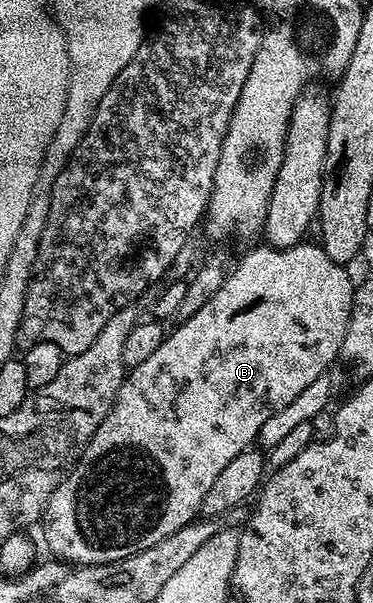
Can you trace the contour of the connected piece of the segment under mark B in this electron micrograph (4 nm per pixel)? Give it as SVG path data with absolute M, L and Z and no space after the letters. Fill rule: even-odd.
M301 242L289 248L263 246L264 248L250 249L237 264L235 261L218 294L214 294L214 298L210 298L210 302L206 302L206 306L202 306L202 310L198 310L192 318L176 324L173 332L171 330L165 335L154 354L125 375L124 385L118 390L114 406L106 414L102 426L94 430L90 442L76 457L44 507L44 544L52 551L51 555L55 559L68 566L114 562L130 554L138 554L154 546L154 542L162 542L162 538L174 534L174 530L182 530L182 526L193 523L200 516L202 498L206 498L218 474L226 470L226 462L230 462L230 458L238 454L249 451L257 443L262 425L277 410L282 410L282 406L294 402L294 398L298 398L298 394L302 394L302 390L306 390L306 386L310 386L314 378L325 375L335 365L332 363L340 356L340 347L346 338L346 326L350 322L354 280L348 277L349 269L334 262L319 243L308 243Z

